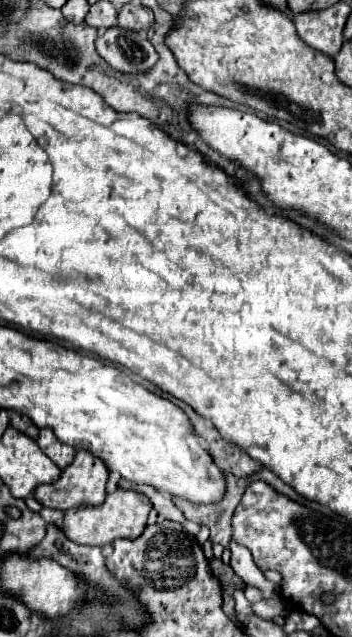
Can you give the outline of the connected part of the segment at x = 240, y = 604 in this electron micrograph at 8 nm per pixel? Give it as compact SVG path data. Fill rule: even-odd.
M237 589L237 591L233 593L233 599L235 599L235 611L239 611L239 615L251 613L251 605L249 605L249 601L245 599L243 589Z

